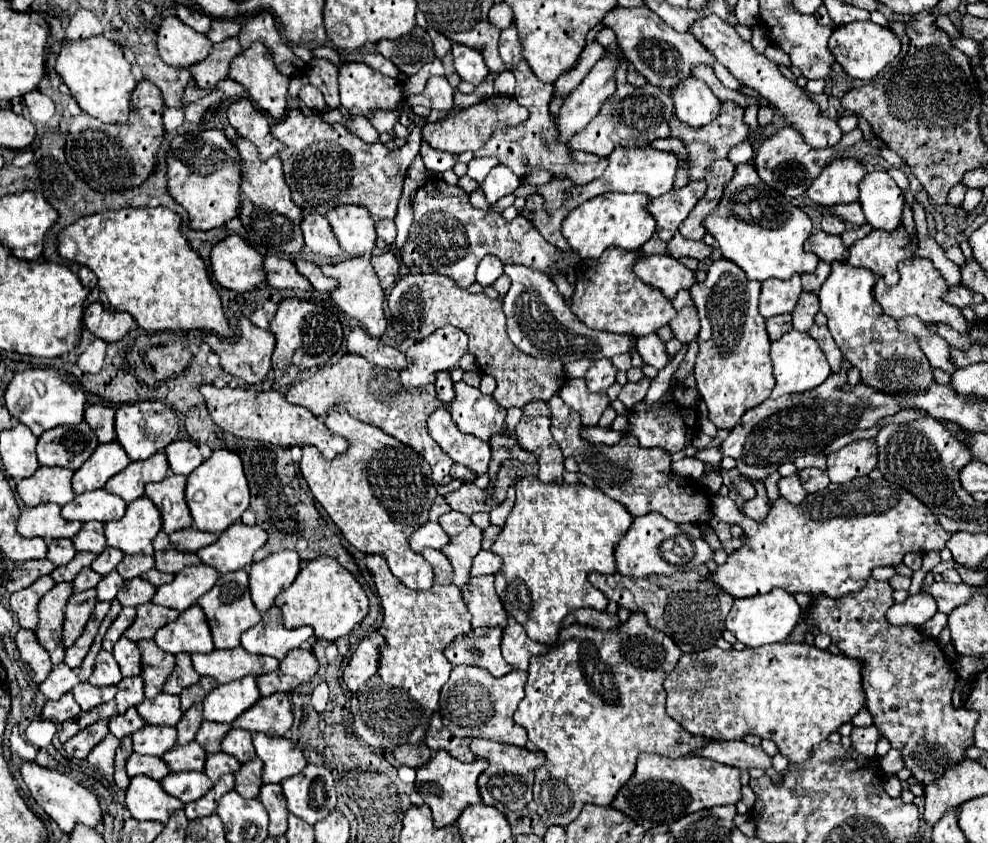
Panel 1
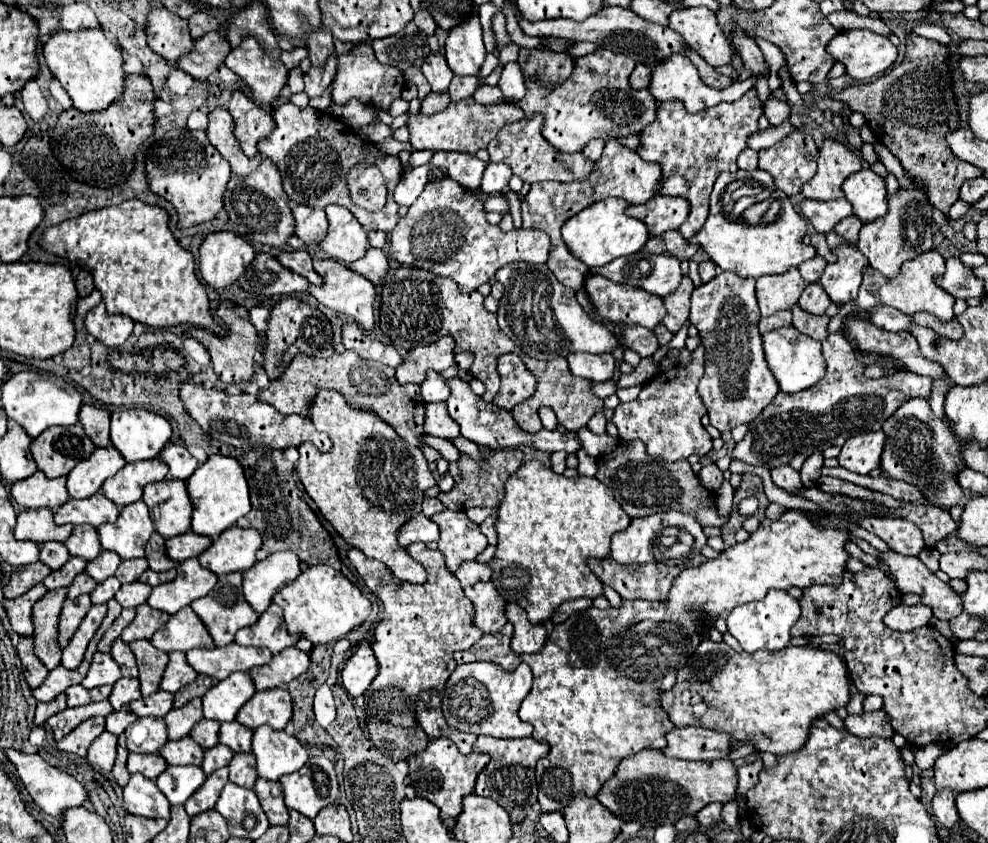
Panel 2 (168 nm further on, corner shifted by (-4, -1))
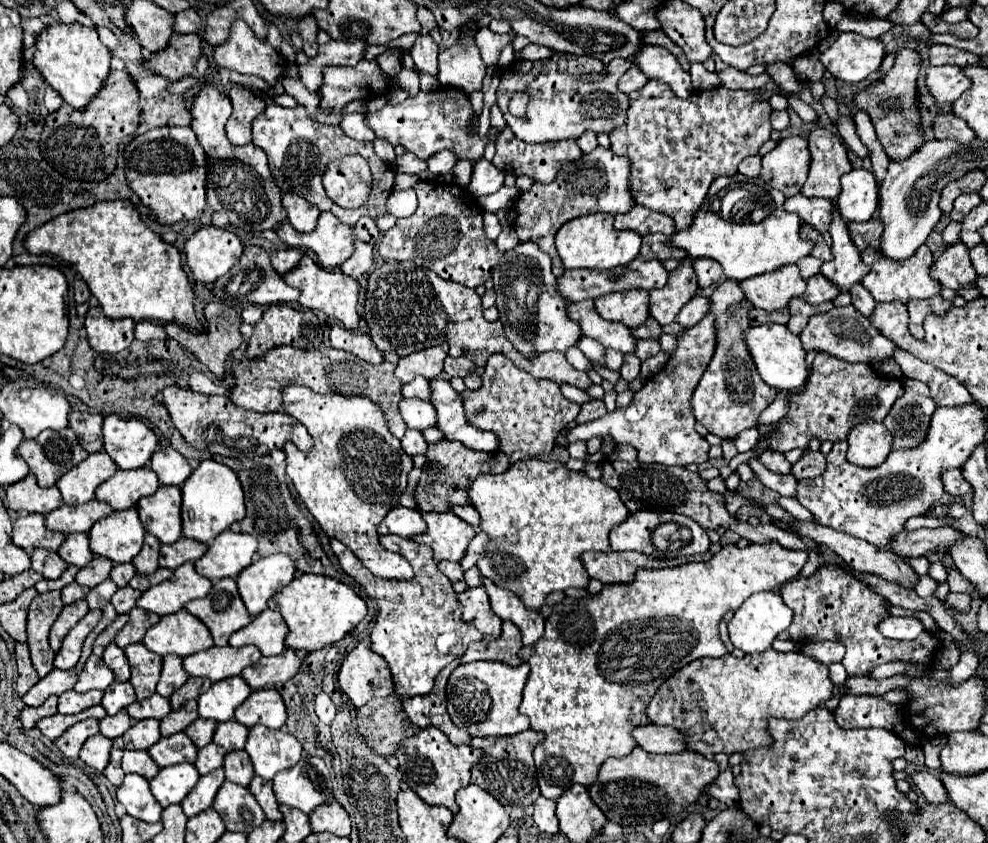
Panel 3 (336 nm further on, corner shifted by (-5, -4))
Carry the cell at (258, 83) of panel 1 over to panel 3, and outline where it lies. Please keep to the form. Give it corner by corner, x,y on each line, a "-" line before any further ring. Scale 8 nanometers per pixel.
241,19
233,23
229,39
215,47
213,57
217,67
243,75
259,75
271,87
283,75
287,65
281,53
275,51
267,41
257,39
257,35
253,35
253,29
249,29
249,25

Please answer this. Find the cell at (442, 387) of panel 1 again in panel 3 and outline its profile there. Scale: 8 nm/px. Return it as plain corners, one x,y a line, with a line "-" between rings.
417,377
411,383
401,387
401,395
403,397
417,397
417,399
429,399
431,397
431,389
429,389
429,381
425,377

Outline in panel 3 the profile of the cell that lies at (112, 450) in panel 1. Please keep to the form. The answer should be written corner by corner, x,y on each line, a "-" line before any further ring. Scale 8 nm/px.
97,451
73,467
55,485
61,491
65,505
81,505
91,501
95,497
95,489
115,471
117,465
109,459
109,455
105,455
105,451

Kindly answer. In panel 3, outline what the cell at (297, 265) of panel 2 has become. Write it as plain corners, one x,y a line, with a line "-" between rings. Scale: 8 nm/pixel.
293,247
277,249
277,251
271,251
271,265
279,275
283,275
285,271
291,271
303,255
305,255
303,249
293,249

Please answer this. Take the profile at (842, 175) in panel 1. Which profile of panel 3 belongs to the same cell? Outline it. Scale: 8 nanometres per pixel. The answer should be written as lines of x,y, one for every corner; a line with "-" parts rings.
815,127
807,135
807,143
811,153
811,167
801,193
805,197
825,197
833,201
841,193
841,175
851,169
847,149
835,133
821,127

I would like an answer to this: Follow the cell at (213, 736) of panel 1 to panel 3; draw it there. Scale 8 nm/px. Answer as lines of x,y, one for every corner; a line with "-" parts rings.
199,717
199,719
195,719
195,721
189,725
189,729
185,727
185,733
191,737
191,741
193,741
197,747
205,747
205,745
213,739
215,727
217,727
217,721

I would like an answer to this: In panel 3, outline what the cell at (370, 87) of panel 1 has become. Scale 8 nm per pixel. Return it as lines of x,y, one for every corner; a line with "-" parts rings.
363,59
355,67
325,67
323,83
319,87
319,107
339,111
349,101
369,101
385,93
387,87
389,77
379,69
375,61

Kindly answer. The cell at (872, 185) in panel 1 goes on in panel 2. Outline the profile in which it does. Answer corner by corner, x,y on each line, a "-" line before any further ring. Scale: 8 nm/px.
870,168
848,176
844,182
844,194
852,202
854,216
864,222
872,222
888,212
886,182

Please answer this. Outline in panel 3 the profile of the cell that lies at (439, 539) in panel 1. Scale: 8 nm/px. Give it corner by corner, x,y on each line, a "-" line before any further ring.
399,505
393,511
389,511
389,515
385,515
385,519
381,521
381,527
377,527
377,531
379,531
379,535
395,533
395,535
409,539
411,535
425,531
425,521
421,519
419,511

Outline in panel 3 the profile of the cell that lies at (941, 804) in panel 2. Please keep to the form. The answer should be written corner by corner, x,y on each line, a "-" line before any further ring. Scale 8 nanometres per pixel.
913,771
911,773
911,787
921,793
929,803
947,803
947,791
943,783
929,771

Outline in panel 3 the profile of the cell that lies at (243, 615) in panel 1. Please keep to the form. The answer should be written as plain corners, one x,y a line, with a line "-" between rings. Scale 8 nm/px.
231,577
215,581
207,597
189,601
185,609
199,617
209,627
213,643
219,647
227,645
229,637
251,621
239,597
237,583

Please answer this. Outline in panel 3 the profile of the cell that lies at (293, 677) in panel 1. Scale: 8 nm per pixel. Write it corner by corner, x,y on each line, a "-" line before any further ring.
285,649
277,657
261,657
257,663
245,667
241,677
249,683
251,689
263,689
275,683
289,681
299,667
301,667
301,659
295,655
295,651

